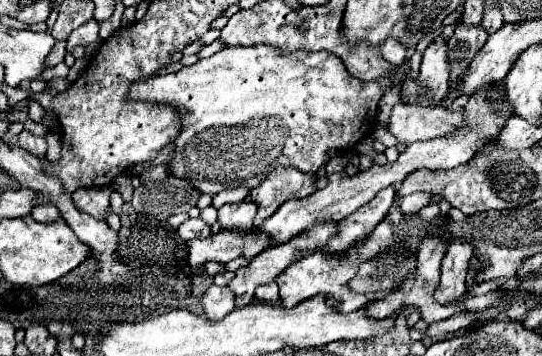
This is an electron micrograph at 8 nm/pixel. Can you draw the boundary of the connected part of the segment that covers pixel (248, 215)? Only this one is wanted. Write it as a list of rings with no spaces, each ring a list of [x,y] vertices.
[[[236,203],[236,205],[222,205],[218,209],[218,223],[222,229],[238,229],[240,233],[248,233],[252,229],[254,219],[254,203]]]

